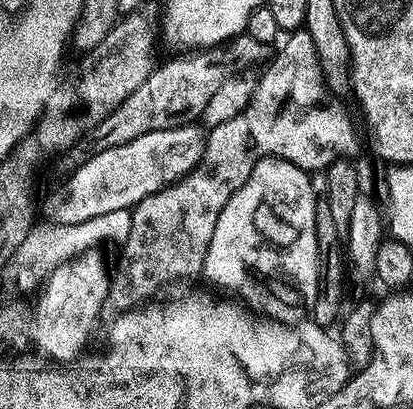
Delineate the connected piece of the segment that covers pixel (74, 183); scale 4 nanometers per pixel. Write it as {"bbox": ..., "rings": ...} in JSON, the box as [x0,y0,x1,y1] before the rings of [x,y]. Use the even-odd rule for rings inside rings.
{"bbox":[42,125,205,228],"rings":[[[199,125],[178,126],[148,132],[128,144],[89,155],[84,164],[69,173],[69,178],[43,201],[42,210],[69,228],[102,215],[123,213],[148,195],[177,182],[198,166],[205,150],[205,131]]]}

